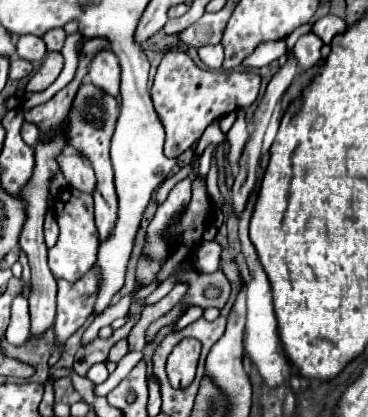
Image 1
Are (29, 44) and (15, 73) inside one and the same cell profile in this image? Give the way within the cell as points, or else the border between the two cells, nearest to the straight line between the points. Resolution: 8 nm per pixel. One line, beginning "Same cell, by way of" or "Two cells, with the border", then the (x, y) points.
Two cells, with the border (15, 54), (17, 56), (20, 56), (22, 59), (26, 59), (26, 61), (30, 61), (30, 63), (36, 65)

